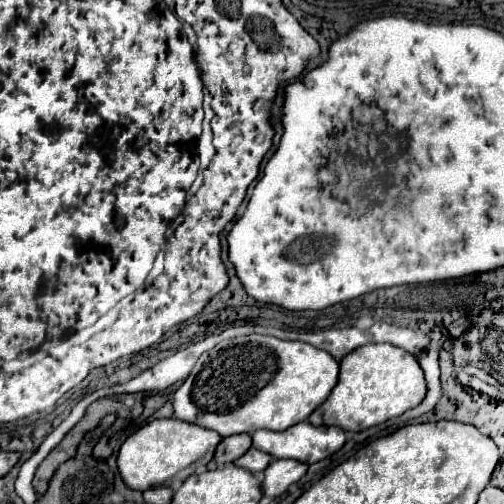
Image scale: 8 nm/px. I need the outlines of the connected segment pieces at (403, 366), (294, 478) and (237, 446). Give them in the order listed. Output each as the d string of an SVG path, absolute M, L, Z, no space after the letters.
M366 344L362 348L356 348L348 356L344 356L344 360L340 362L338 384L334 386L328 400L316 412L312 412L308 420L316 426L338 426L338 428L344 428L346 432L368 430L374 424L382 424L390 418L404 414L406 410L416 408L424 400L426 392L428 392L428 386L424 380L424 370L420 368L418 360L412 354L392 344Z
M274 460L266 472L264 472L264 482L262 490L264 496L280 496L282 492L288 490L294 482L298 482L308 470L308 464L298 462L298 460Z
M236 434L236 436L228 436L222 438L222 442L216 448L214 460L224 466L224 464L232 464L236 462L244 452L248 452L252 448L252 436L250 434Z

